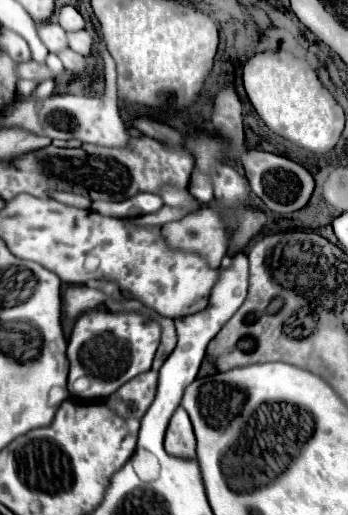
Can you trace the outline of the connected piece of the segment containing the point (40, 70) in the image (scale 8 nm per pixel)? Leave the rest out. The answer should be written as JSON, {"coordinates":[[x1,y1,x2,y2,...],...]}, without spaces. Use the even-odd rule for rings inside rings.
{"coordinates":[[34,60,18,64,18,68,16,68,16,74,18,74,20,78,38,78,40,82,42,82,42,80,48,80,48,78,54,78,54,76,52,76,52,72,48,70,48,66,34,64]]}

